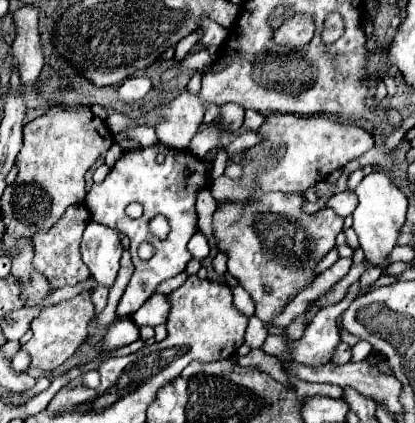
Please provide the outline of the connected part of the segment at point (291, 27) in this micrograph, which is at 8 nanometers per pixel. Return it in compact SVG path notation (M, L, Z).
M296 13L282 21L282 25L272 33L272 41L276 45L288 45L290 49L300 49L312 41L314 29L316 25L312 15Z

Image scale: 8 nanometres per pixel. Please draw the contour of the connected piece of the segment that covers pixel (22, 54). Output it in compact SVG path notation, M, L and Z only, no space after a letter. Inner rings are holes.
M32 5L20 7L14 13L16 41L12 45L12 55L20 61L18 71L22 85L34 85L44 67L44 53L38 35L38 9Z

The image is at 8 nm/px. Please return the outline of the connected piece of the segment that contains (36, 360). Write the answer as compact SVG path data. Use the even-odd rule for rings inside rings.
M76 295L70 301L58 303L54 307L46 307L32 323L30 329L34 331L34 337L22 345L22 351L30 355L30 367L42 369L42 371L54 371L60 367L80 343L86 339L86 327L90 319L94 317L94 305L92 301L86 301L86 295Z

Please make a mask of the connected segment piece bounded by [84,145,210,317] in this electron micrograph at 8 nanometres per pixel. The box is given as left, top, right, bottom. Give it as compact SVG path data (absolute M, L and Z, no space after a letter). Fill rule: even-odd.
M154 145L138 151L126 151L124 157L110 169L106 179L98 185L94 183L92 189L86 193L84 203L92 215L92 221L116 227L130 239L130 255L136 265L136 271L118 303L116 309L118 317L126 317L138 311L162 281L186 269L186 263L192 259L192 255L186 249L186 243L196 233L198 227L194 201L198 189L208 187L208 177L210 177L210 165L194 157L190 151L176 151L176 149L166 149L162 145ZM160 151L164 151L166 155L162 163L158 163L156 159ZM132 201L142 203L144 207L144 215L140 219L130 219L124 213L126 205L130 205ZM154 215L164 215L170 223L170 233L164 241L156 239L148 231L148 219ZM144 241L154 247L154 255L148 261L142 261L138 257L138 245Z

